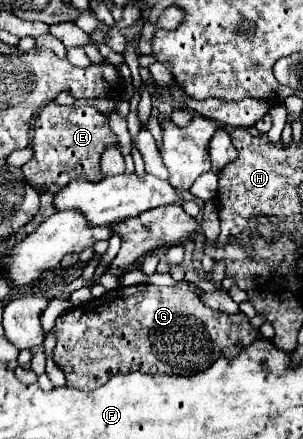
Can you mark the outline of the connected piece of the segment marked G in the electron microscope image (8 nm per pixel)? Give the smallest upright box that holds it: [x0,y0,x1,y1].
[52,283,258,389]

